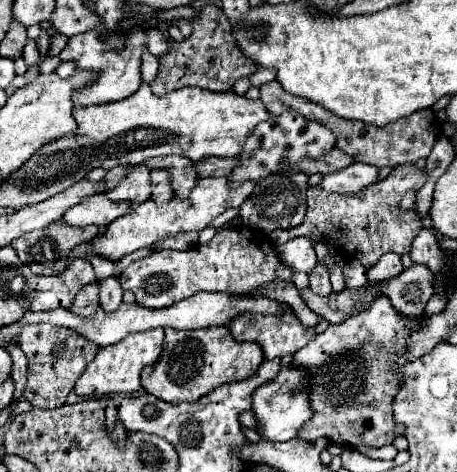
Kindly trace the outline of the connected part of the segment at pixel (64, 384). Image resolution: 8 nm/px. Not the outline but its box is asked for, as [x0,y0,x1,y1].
[19,326,99,408]

